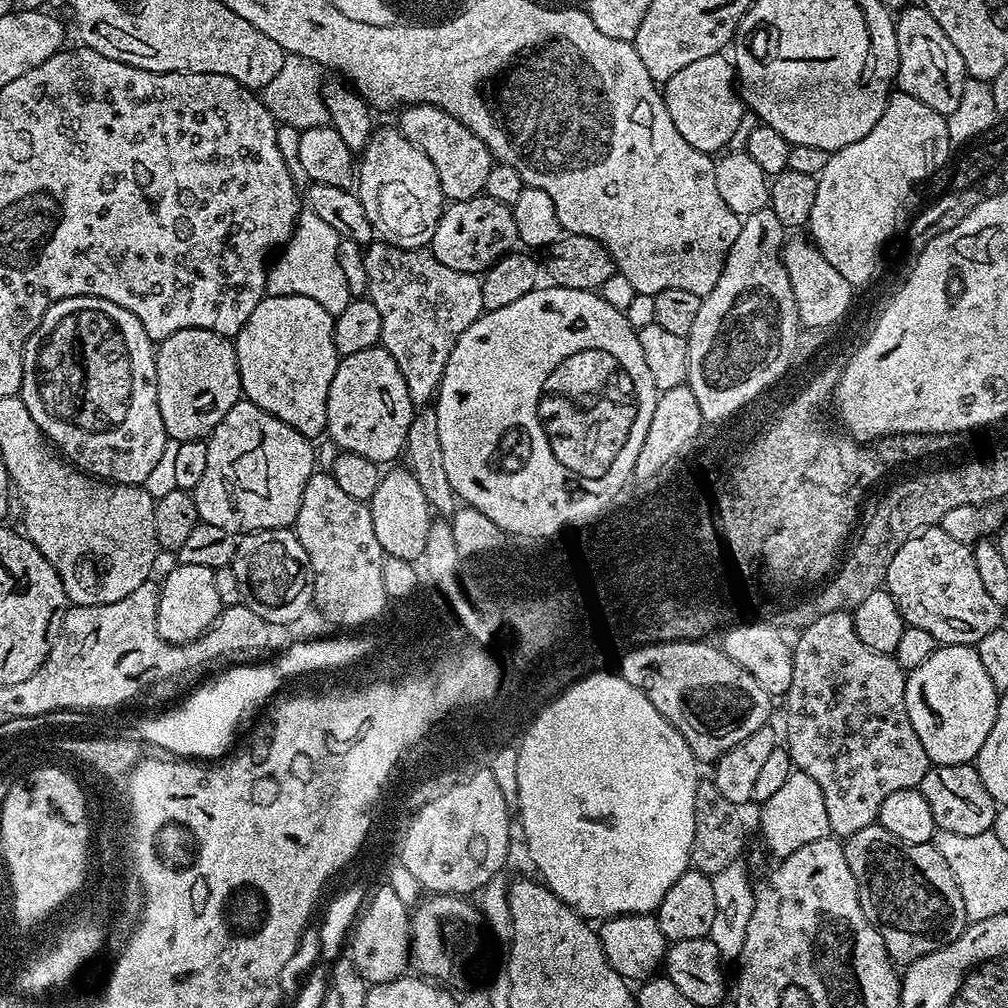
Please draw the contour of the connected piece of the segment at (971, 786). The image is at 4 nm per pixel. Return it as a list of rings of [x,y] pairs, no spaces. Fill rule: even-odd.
[[[938,764],[929,767],[919,789],[930,805],[930,814],[934,814],[934,822],[939,831],[950,834],[982,834],[992,831],[998,805],[972,764]]]

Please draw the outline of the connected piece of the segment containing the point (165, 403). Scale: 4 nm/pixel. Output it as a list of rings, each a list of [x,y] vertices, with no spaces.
[[[187,328],[159,341],[156,354],[158,410],[170,440],[204,440],[242,398],[236,346],[229,337]]]

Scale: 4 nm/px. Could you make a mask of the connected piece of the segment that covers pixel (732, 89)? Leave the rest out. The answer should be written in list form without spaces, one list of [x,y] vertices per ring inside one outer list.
[[[717,54],[690,62],[690,66],[678,70],[678,74],[663,85],[662,91],[666,110],[670,110],[670,122],[678,126],[678,134],[682,134],[690,146],[709,154],[727,149],[746,111],[740,99],[734,65],[727,55]]]

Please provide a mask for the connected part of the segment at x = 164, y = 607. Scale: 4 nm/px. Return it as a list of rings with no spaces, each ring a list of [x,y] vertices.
[[[177,563],[175,567],[165,574],[164,584],[159,585],[158,632],[168,644],[189,644],[191,640],[197,640],[220,617],[222,605],[218,598],[218,589],[214,587],[213,569],[182,563]]]

